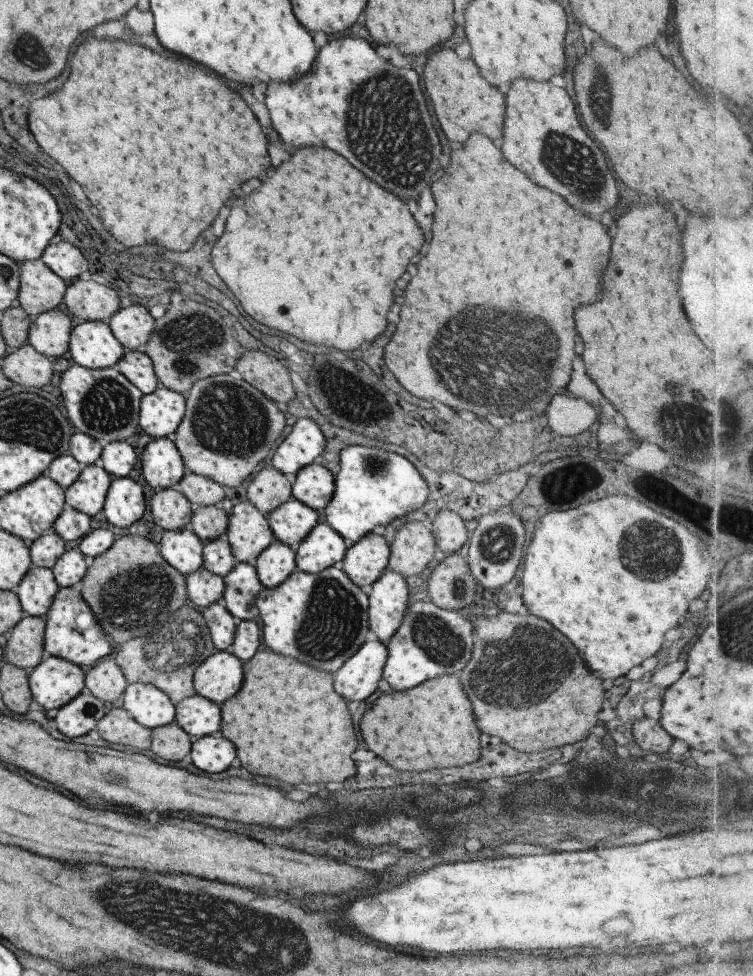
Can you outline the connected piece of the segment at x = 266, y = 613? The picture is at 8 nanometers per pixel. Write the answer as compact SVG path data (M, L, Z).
M334 566L318 573L306 573L297 569L275 588L263 587L256 596L256 606L263 622L262 640L270 651L296 658L300 662L328 672L339 670L354 656L364 645L366 634L370 632L367 591L358 588L343 570L338 570Z

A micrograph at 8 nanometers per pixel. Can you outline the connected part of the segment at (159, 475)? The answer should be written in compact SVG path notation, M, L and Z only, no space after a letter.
M167 436L152 440L142 452L142 474L156 490L171 488L186 471L176 443Z

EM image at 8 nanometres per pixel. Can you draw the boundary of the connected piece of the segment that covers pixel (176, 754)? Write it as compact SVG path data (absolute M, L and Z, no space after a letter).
M174 722L151 730L150 749L158 758L178 762L191 752L193 739Z

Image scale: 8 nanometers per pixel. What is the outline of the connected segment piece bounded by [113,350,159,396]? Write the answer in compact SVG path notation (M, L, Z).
M142 350L126 351L113 367L121 372L142 396L157 389L159 381L154 372L152 359Z

